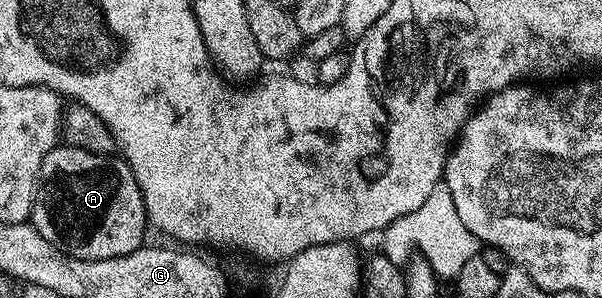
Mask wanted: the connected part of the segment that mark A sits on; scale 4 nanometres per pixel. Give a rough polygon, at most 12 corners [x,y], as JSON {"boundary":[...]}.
{"boundary":[[57,146],[30,223],[83,260],[144,243],[138,182],[119,155]]}

